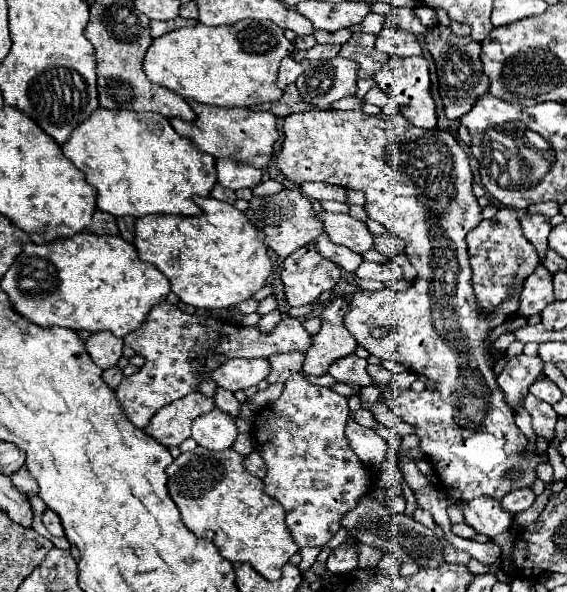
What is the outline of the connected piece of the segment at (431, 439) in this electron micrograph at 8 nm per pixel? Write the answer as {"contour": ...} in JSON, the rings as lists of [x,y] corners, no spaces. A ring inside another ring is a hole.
{"contour":[[[307,110],[291,114],[283,120],[283,136],[285,140],[277,156],[277,166],[289,182],[295,186],[301,186],[303,182],[325,182],[365,192],[365,210],[369,218],[377,220],[387,228],[387,232],[401,238],[405,242],[405,254],[409,250],[407,258],[417,270],[417,280],[403,292],[381,288],[353,294],[349,312],[345,314],[345,326],[351,330],[357,344],[367,348],[373,356],[381,360],[397,360],[411,372],[427,376],[427,384],[421,392],[407,390],[389,402],[394,414],[403,418],[403,422],[415,426],[419,448],[425,454],[425,459],[417,463],[418,469],[426,474],[433,468],[439,486],[451,498],[503,498],[513,490],[531,488],[537,480],[535,468],[539,466],[541,456],[535,450],[529,458],[523,458],[523,454],[529,450],[529,440],[515,426],[513,408],[505,402],[505,394],[497,386],[493,372],[495,364],[505,356],[505,352],[495,350],[493,342],[489,342],[491,330],[519,310],[523,284],[521,288],[515,288],[511,296],[489,316],[481,312],[471,286],[471,264],[465,234],[473,230],[483,218],[481,206],[477,204],[477,198],[471,190],[473,174],[465,150],[449,132],[421,130],[413,126],[401,112],[391,116],[385,112],[367,116],[361,110]],[[371,328],[389,328],[389,334],[385,338],[373,338]],[[511,468],[521,468],[521,478],[505,478],[507,470]]]}

